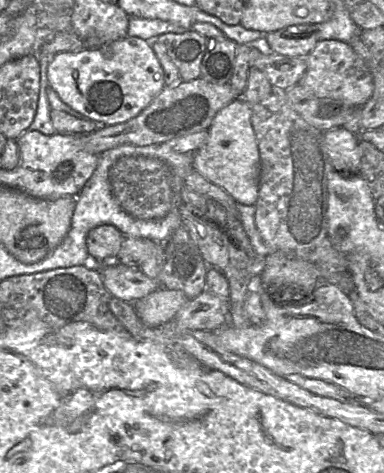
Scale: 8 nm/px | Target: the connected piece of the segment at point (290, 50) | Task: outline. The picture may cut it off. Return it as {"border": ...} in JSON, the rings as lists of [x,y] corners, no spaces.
{"border":[[[294,28],[266,33],[264,38],[274,53],[288,57],[306,57],[318,42],[315,34],[297,33]]]}

